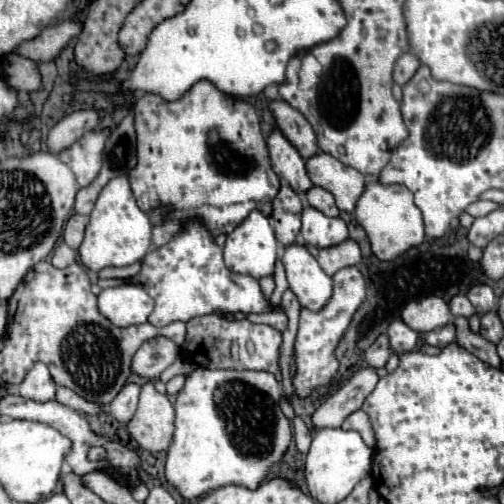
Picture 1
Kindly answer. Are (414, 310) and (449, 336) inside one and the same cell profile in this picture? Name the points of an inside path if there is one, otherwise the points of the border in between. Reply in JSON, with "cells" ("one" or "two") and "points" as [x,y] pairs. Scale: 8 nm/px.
{"cells":"two","points":[[422,336],[425,333],[428,333],[429,331],[440,329],[441,327],[445,327],[445,325],[448,325],[450,322],[452,322]]}

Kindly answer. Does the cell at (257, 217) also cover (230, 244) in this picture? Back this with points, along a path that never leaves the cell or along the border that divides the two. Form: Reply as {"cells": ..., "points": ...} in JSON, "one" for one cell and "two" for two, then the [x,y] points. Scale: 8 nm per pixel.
{"cells":"one","points":[[247,248]]}

